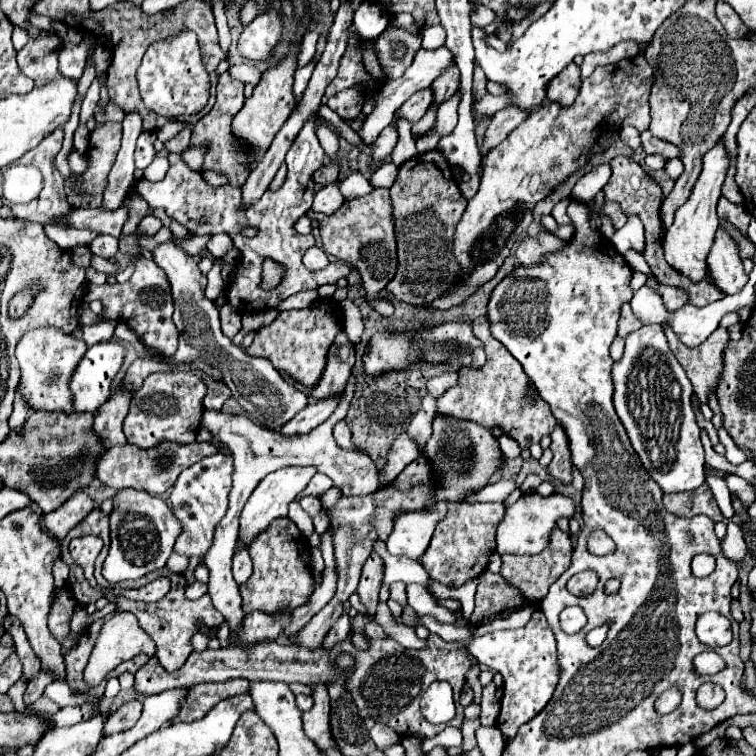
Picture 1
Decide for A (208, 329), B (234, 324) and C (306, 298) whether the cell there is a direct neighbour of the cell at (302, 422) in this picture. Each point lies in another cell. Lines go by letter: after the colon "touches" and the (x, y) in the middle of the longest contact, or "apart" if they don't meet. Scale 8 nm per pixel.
A: touches (296, 414)
B: apart
C: apart

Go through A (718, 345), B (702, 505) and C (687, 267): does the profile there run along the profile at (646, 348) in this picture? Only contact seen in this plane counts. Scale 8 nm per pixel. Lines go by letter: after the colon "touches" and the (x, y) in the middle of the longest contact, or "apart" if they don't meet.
A: touches (677, 360)
B: touches (685, 491)
C: apart

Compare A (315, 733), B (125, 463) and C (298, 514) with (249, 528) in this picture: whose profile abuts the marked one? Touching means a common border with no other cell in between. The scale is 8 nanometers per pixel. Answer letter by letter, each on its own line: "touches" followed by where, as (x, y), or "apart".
A: apart
B: apart
C: touches (288, 508)

